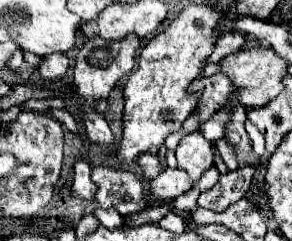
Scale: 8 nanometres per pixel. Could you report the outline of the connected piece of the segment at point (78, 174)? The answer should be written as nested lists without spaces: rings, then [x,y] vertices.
[[[77,161],[73,169],[73,185],[71,185],[71,195],[81,197],[81,199],[93,199],[97,193],[97,185],[89,177],[91,167],[87,161]]]

